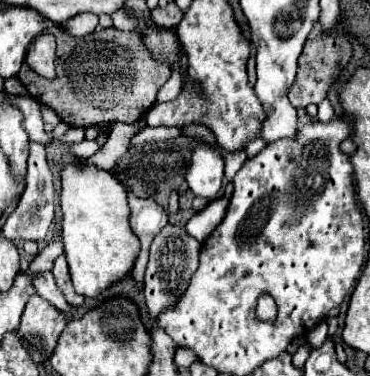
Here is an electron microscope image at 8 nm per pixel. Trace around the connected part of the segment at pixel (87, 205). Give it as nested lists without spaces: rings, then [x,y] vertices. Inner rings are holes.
[[[67,162],[61,168],[61,194],[59,194],[59,204],[61,204],[61,240],[63,240],[63,250],[67,256],[69,264],[69,274],[75,292],[83,296],[99,296],[109,284],[115,280],[121,280],[129,270],[133,270],[137,252],[139,252],[139,240],[133,234],[129,226],[129,206],[127,206],[127,192],[123,184],[107,170],[95,166],[95,164],[85,164],[85,162]]]

